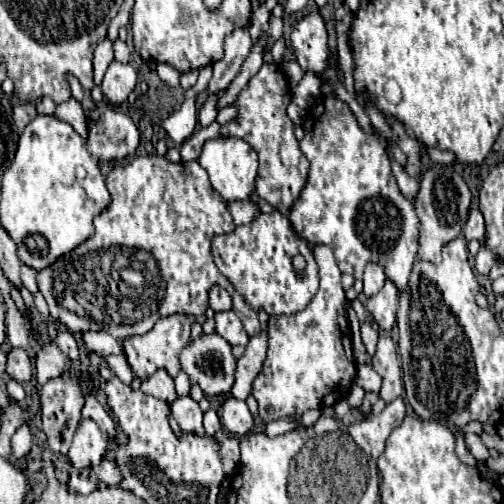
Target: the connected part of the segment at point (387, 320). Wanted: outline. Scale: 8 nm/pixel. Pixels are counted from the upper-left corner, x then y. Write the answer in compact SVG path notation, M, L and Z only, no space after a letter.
M386 280L386 286L380 290L380 294L368 298L366 302L366 310L372 314L374 322L384 332L390 332L392 326L396 324L396 308L398 308L396 286L392 286L392 282L388 280Z

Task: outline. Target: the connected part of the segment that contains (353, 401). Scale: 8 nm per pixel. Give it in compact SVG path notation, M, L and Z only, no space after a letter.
M353 384L347 396L347 402L351 407L359 407L362 404L365 391L360 386Z

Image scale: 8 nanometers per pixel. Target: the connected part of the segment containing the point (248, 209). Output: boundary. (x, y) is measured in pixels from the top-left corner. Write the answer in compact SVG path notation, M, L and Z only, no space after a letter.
M232 200L232 202L228 202L228 210L230 210L232 218L234 218L234 224L242 226L242 224L252 222L252 218L256 218L258 206L254 206L248 200L246 202L244 200Z

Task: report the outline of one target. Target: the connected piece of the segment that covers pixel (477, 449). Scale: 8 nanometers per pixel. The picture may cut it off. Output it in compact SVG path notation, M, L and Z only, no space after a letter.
M466 434L464 436L464 442L466 442L466 448L468 452L476 458L476 460L488 460L488 448L484 446L484 442L480 440L478 434Z

